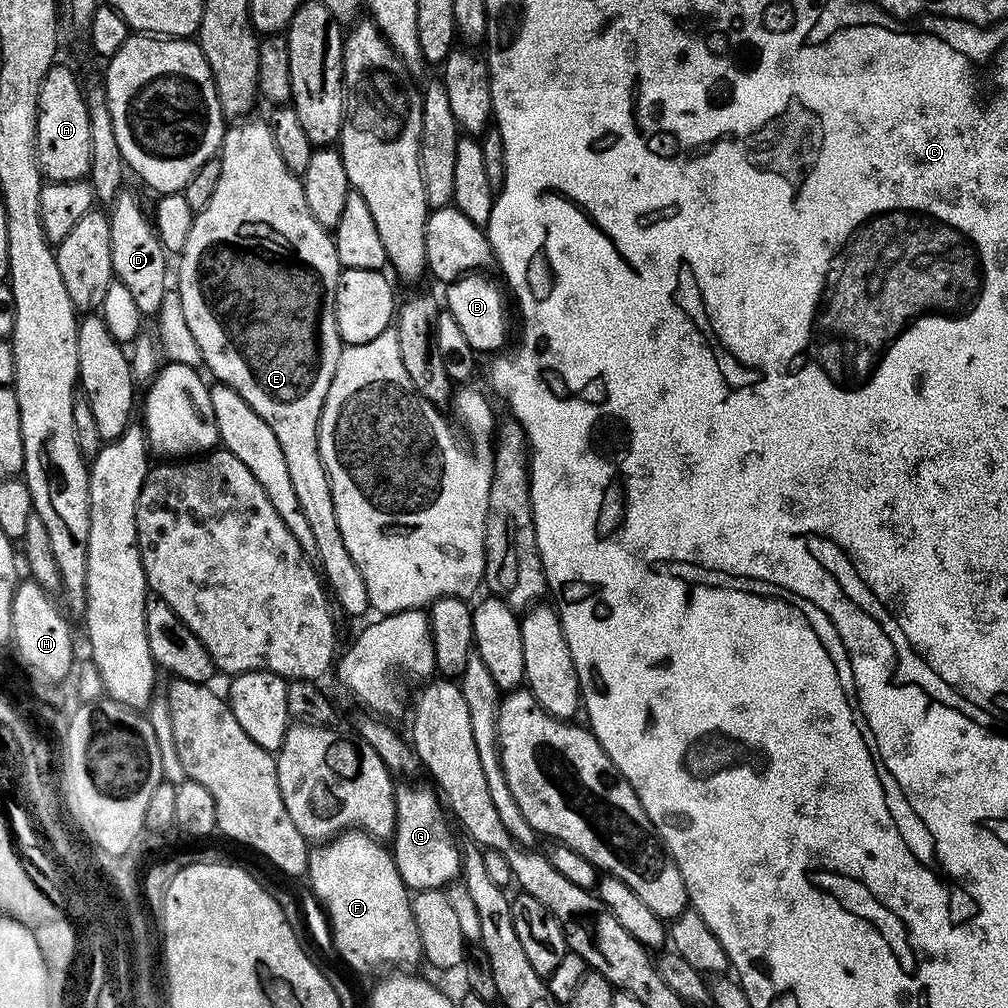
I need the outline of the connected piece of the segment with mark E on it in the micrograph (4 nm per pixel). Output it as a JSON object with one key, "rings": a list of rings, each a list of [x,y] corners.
{"rings":[[[244,118],[233,123],[236,125],[233,128],[231,125],[225,131],[224,141],[220,143],[218,159],[222,166],[222,174],[218,174],[218,186],[214,190],[210,202],[206,202],[204,209],[193,215],[190,235],[186,238],[186,246],[178,254],[178,260],[180,260],[180,289],[178,289],[180,309],[182,310],[182,318],[186,318],[186,326],[190,326],[190,334],[194,334],[194,342],[198,342],[198,350],[202,350],[203,367],[209,368],[216,375],[215,379],[219,383],[230,386],[238,394],[242,394],[242,398],[246,398],[246,406],[250,406],[250,410],[254,410],[254,414],[258,414],[258,418],[262,418],[262,422],[266,422],[266,426],[270,426],[270,430],[274,430],[275,436],[278,437],[278,446],[282,446],[282,454],[286,454],[286,466],[292,485],[294,485],[298,503],[302,505],[302,514],[306,514],[310,530],[314,533],[315,559],[318,561],[318,568],[322,573],[327,591],[339,611],[341,608],[348,616],[360,616],[370,608],[366,582],[363,581],[358,566],[354,566],[354,558],[350,558],[350,550],[346,550],[346,542],[342,542],[342,530],[338,530],[338,514],[334,514],[334,498],[330,490],[326,466],[320,457],[320,415],[324,409],[326,394],[330,390],[330,382],[334,382],[334,374],[342,347],[336,321],[336,287],[342,265],[338,258],[333,233],[322,227],[318,218],[314,218],[314,214],[310,214],[310,206],[306,206],[301,177],[290,171],[286,162],[282,162],[282,158],[278,155],[278,146],[274,146],[274,134],[270,134],[267,123],[263,119],[252,119]]]}

